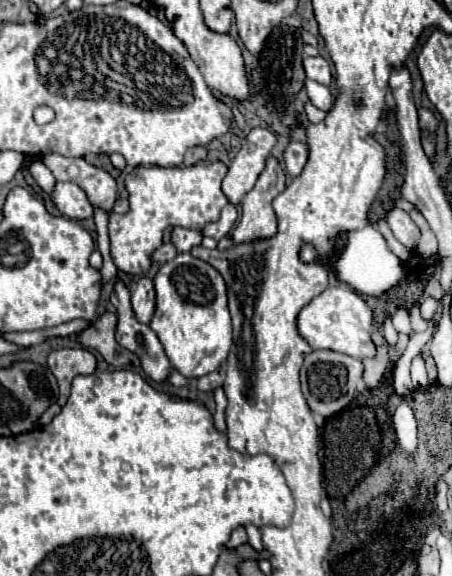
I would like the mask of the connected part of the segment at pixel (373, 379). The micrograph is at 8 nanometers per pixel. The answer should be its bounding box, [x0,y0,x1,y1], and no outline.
[363,329,389,389]

